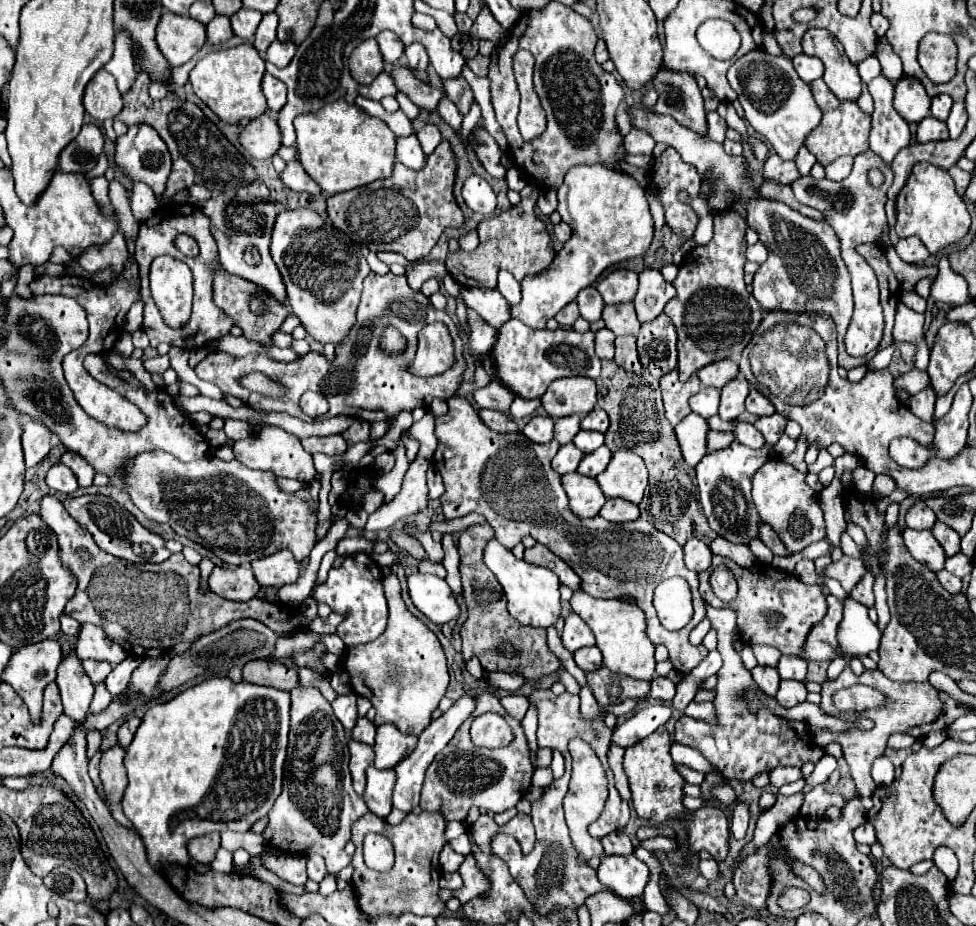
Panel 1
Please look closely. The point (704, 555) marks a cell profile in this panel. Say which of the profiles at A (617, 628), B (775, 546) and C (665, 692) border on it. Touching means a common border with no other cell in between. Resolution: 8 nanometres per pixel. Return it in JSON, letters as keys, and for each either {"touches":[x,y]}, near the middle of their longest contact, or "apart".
{"A":"apart","B":"apart","C":"apart"}

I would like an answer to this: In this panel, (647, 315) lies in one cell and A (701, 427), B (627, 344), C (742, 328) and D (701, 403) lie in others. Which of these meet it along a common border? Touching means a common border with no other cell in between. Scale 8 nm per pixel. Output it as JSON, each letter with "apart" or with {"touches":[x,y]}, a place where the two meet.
{"A":"apart","B":"apart","C":{"touches":[670,299]},"D":"apart"}

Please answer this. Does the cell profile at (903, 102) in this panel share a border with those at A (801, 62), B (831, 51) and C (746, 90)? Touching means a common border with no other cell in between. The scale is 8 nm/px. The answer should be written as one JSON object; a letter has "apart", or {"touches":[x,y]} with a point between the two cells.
{"A":"apart","B":"apart","C":"apart"}

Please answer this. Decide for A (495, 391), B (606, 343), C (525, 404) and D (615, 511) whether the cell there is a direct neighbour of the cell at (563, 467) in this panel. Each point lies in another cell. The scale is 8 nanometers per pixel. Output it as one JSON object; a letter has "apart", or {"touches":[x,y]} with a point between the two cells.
{"A":"apart","B":"apart","C":"apart","D":"apart"}

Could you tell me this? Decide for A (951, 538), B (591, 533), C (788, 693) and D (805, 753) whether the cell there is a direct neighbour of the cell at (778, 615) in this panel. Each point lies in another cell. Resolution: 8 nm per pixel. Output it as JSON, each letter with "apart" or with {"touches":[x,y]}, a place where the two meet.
{"A":"apart","B":{"touches":[698,588]},"C":"apart","D":{"touches":[735,614]}}

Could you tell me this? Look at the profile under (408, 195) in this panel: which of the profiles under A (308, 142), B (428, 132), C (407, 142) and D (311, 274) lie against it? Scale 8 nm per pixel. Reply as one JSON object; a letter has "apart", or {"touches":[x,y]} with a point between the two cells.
{"A":{"touches":[364,185]},"B":{"touches":[435,149]},"C":{"touches":[411,167]},"D":{"touches":[345,233]}}

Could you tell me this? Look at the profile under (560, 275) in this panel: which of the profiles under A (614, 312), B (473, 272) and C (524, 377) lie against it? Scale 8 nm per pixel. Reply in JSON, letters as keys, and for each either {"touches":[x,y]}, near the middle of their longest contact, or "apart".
{"A":"apart","B":{"touches":[539,271]},"C":{"touches":[526,324]}}

